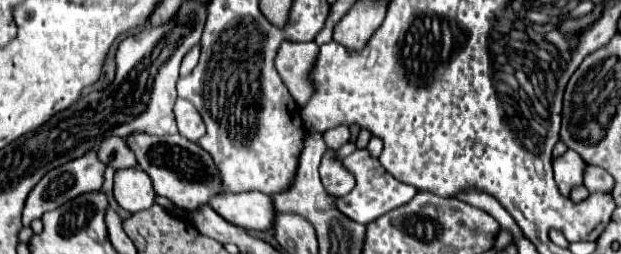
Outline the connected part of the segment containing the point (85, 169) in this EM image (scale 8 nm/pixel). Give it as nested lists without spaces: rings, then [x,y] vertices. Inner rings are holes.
[[[93,147],[89,149],[87,153],[83,153],[83,157],[77,157],[65,165],[59,165],[55,169],[51,169],[35,187],[33,191],[29,193],[27,197],[27,203],[25,203],[25,209],[23,209],[23,225],[31,225],[33,219],[41,217],[45,211],[51,211],[67,201],[71,201],[73,197],[81,195],[81,193],[87,193],[87,191],[97,191],[101,185],[103,185],[103,173],[105,173],[105,163],[99,159],[97,155],[97,149],[99,147]]]

